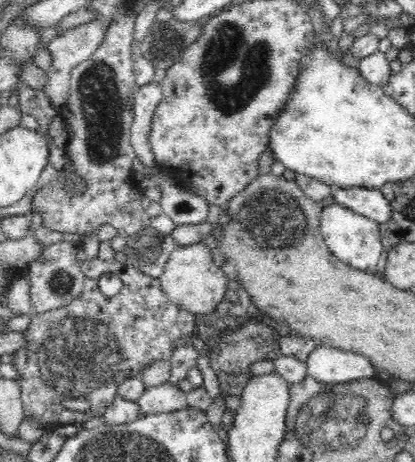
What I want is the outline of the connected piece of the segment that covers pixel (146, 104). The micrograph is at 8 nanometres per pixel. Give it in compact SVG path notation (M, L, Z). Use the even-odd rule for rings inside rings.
M152 80L138 89L133 100L134 119L131 125L130 143L136 157L144 167L154 170L157 166L154 154L151 153L147 135L149 134L154 112L164 100L162 84Z

